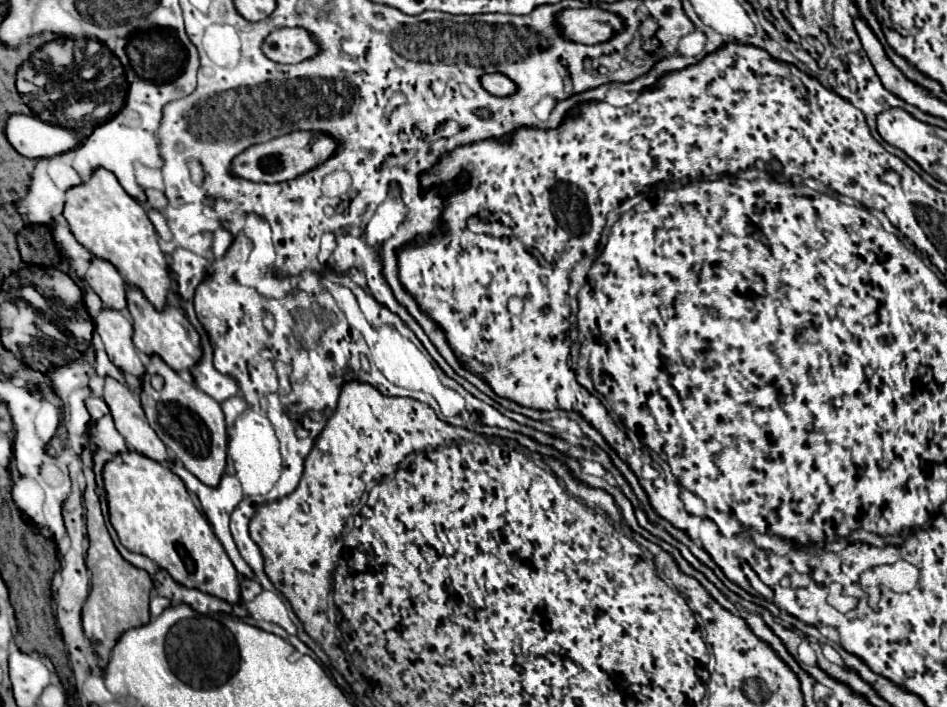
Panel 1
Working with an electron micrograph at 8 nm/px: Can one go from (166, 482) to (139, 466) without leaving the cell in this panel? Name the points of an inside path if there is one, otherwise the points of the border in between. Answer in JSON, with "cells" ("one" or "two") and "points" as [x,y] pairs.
{"cells":"one","points":[[150,468]]}

